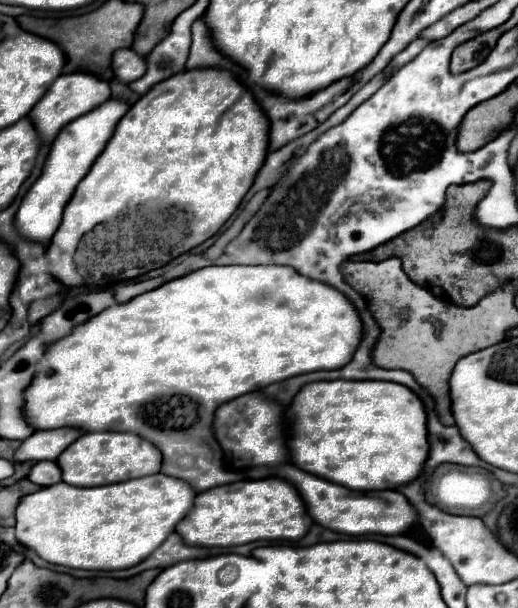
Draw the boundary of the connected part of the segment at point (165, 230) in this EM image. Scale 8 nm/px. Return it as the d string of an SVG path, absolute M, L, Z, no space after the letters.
M189 70L183 74L177 74L175 78L167 78L165 82L159 82L149 90L149 94L141 96L129 112L121 118L117 124L117 130L97 162L91 166L89 174L79 182L71 202L65 206L63 222L57 230L57 234L51 238L51 244L47 248L47 260L49 260L49 274L63 286L63 288L73 288L73 286L105 286L105 284L115 284L121 280L131 280L139 274L147 274L149 270L161 268L173 258L181 256L183 252L199 246L207 238L219 232L219 228L231 218L231 214L237 210L241 198L247 194L247 190L253 184L253 178L257 170L261 168L265 156L267 156L267 132L269 132L269 122L261 108L255 104L253 96L245 92L245 88L225 70Z

